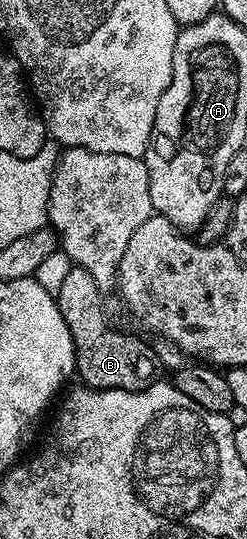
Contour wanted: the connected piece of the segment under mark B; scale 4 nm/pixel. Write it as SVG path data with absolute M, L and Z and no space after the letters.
M72 265L71 271L65 275L65 281L55 293L55 303L65 320L65 328L69 328L69 336L73 336L73 348L75 349L75 374L78 381L93 390L143 390L151 386L160 377L161 363L154 349L150 350L139 338L131 334L122 334L114 330L103 316L103 310L99 307L101 291L97 288L97 280L85 272L85 268Z

